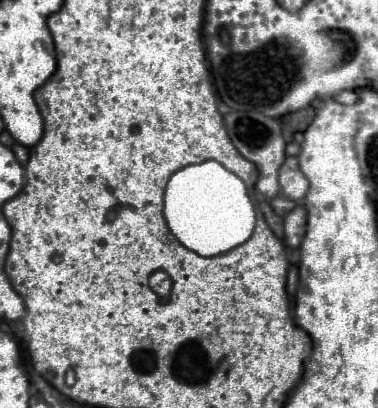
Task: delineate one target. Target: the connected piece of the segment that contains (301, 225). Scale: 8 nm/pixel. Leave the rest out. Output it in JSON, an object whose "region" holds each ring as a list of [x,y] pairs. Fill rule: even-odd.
{"region":[[[295,206],[295,210],[291,210],[285,216],[285,238],[287,244],[291,248],[297,248],[305,236],[305,228],[307,228],[307,214],[303,206]]]}

